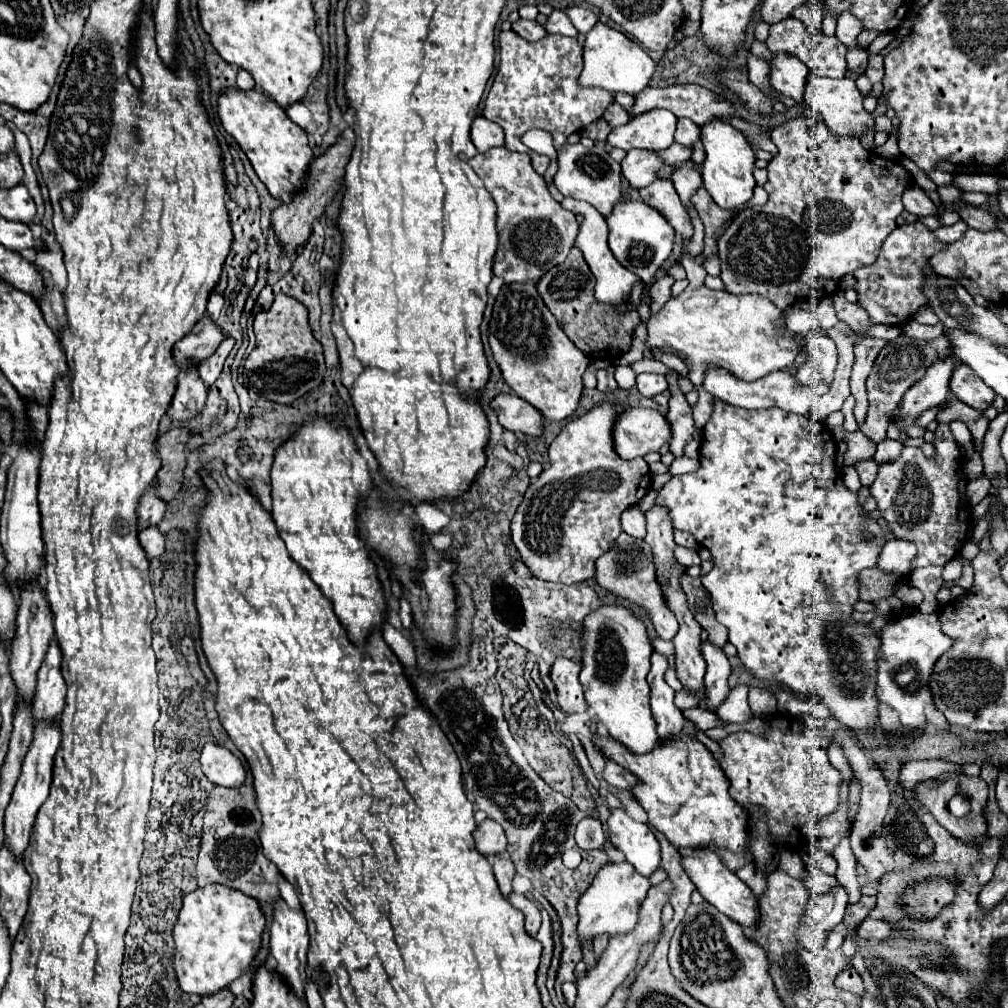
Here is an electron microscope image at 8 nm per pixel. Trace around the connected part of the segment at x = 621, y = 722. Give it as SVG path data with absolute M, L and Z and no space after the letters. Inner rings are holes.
M603 604L583 620L581 652L583 668L579 682L589 708L599 718L599 724L603 724L611 738L635 754L653 750L659 736L655 732L655 718L649 710L649 686L645 680L651 666L649 656L653 652L645 624L625 606Z

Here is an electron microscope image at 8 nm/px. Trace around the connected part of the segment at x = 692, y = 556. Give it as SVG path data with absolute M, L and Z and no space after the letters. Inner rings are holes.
M676 545L674 556L686 568L701 564L701 559L697 552L687 551L686 548L679 545Z

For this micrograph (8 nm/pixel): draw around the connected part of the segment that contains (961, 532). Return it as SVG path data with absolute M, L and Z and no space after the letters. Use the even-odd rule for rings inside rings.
M939 424L935 430L935 456L927 458L919 448L903 448L901 456L893 462L879 464L879 472L875 482L871 484L871 496L877 502L877 510L883 514L883 518L889 524L889 530L899 540L909 540L917 546L915 566L943 566L953 556L959 554L959 548L963 546L969 524L971 524L971 506L965 496L965 472L963 472L963 460L961 450L951 434L949 424Z

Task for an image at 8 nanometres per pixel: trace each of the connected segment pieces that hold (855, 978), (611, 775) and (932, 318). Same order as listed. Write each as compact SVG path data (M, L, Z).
M851 966L851 968L845 968L837 980L835 980L835 986L841 988L841 990L847 990L847 992L853 992L857 996L865 996L865 986L863 986L863 980L859 976L859 972Z
M607 762L603 768L603 778L611 784L617 786L621 790L631 790L633 784L637 784L637 778L633 774L629 774L629 770L623 770L619 764L615 762Z
M923 306L913 318L915 318L919 324L933 324L933 322L939 322L937 314L931 312L931 306Z

